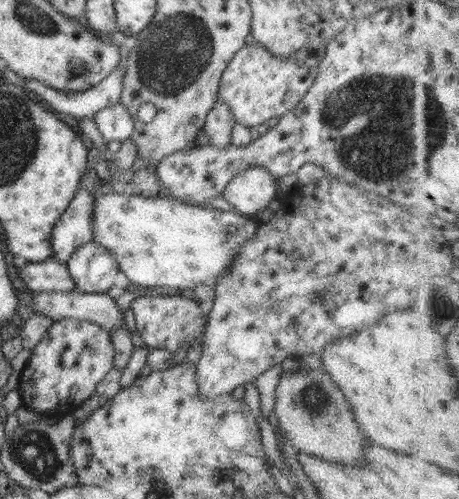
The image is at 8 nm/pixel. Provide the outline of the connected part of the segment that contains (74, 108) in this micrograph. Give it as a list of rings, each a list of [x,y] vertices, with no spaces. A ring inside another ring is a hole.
[[[115,67],[99,84],[84,91],[58,91],[38,80],[24,79],[24,87],[36,99],[43,99],[55,112],[71,114],[75,119],[92,118],[102,108],[119,103],[125,69]]]

